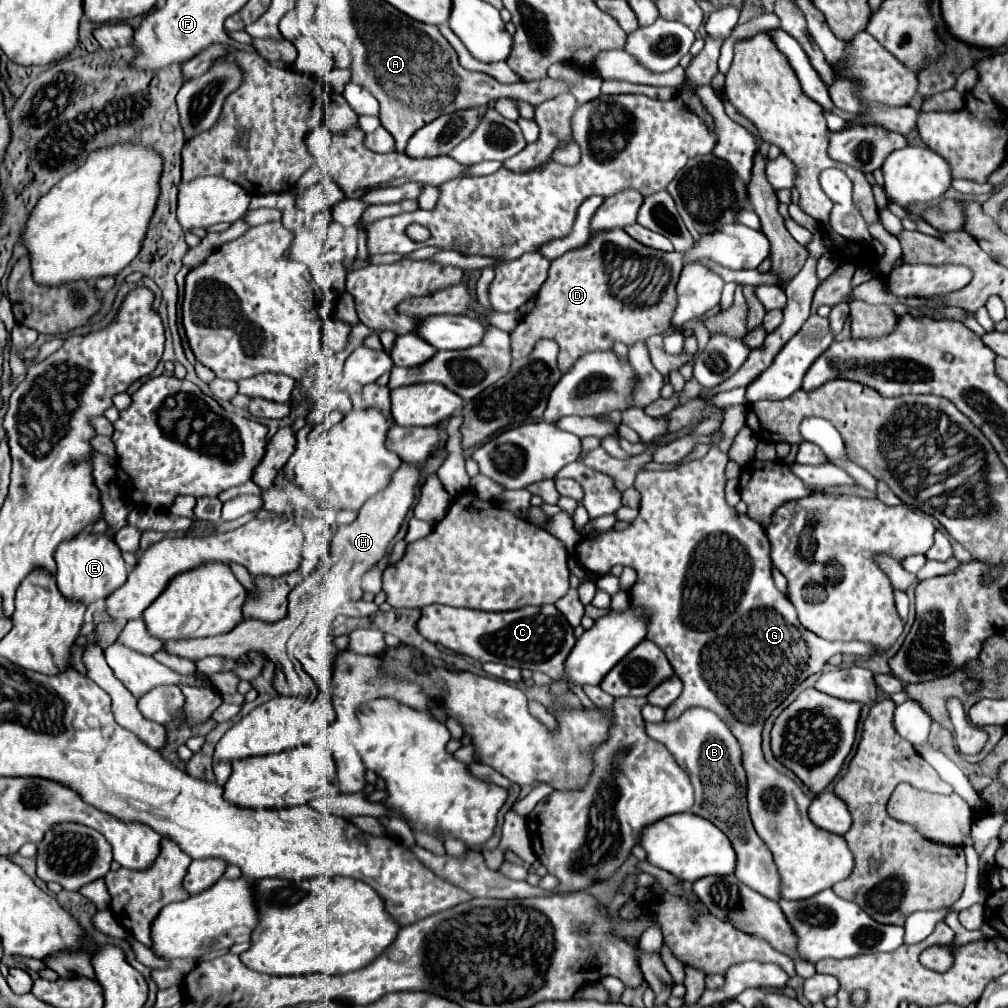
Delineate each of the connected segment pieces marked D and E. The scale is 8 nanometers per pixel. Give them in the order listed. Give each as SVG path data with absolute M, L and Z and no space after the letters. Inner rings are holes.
M623 229L593 235L583 247L567 251L551 263L549 277L535 299L533 311L525 315L511 333L513 359L527 357L535 349L537 341L551 339L561 349L559 369L561 373L567 373L585 353L611 351L615 341L629 347L637 341L649 339L651 335L663 333L671 327L671 317L677 307L675 285L681 267L681 253L661 253L657 249L649 249L633 241L633 237L629 237ZM607 261L635 261L635 273L625 277L623 287L627 289L615 287Z
M87 529L85 533L81 533L81 537L73 537L73 541L65 541L65 545L59 545L55 561L55 579L59 591L69 599L83 601L85 605L91 605L97 599L105 599L109 593L121 587L127 577L127 567L121 557L121 549L113 541L113 537L109 537L109 533L91 533Z

